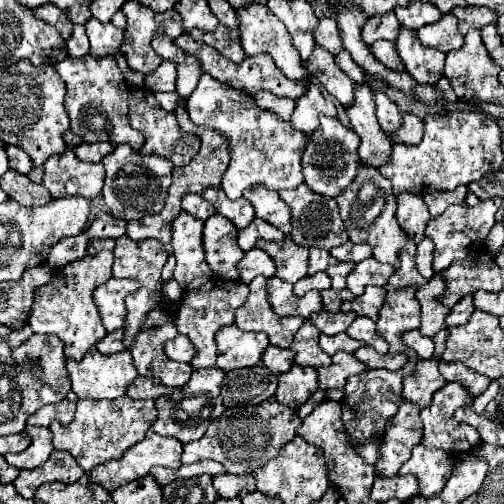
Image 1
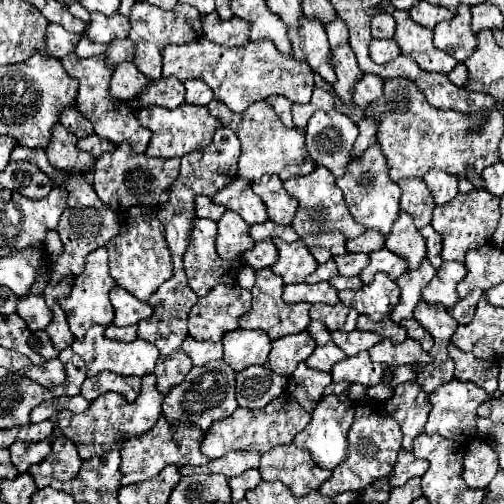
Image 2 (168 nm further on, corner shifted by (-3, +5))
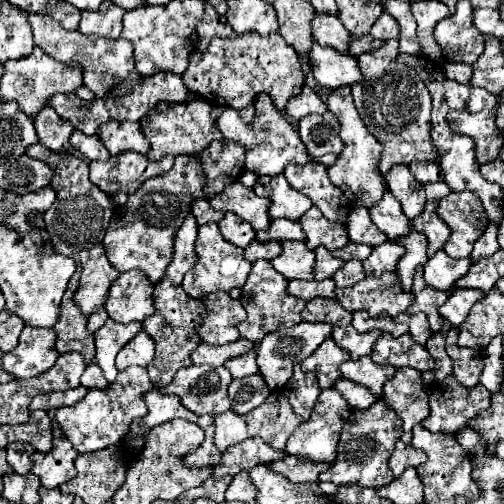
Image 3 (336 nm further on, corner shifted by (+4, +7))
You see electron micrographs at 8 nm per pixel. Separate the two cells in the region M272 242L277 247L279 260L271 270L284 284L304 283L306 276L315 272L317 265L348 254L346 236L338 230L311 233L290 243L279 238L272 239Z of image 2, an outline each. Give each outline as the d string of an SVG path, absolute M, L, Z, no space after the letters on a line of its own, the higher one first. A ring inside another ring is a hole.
M338 230L319 234L311 233L304 237L304 241L318 265L324 264L332 258L348 254L346 236Z
M274 238L272 242L277 247L279 260L271 270L274 274L278 274L284 284L304 283L306 276L317 269L317 261L307 249L304 239L289 243Z

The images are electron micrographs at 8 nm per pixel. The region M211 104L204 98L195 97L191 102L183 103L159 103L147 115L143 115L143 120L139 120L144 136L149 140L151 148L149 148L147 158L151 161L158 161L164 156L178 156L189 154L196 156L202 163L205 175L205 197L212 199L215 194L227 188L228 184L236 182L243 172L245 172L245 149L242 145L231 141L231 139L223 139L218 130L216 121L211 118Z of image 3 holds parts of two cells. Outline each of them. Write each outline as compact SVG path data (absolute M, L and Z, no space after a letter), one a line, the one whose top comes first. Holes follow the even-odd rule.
M195 97L191 102L156 104L147 115L143 115L143 120L139 120L142 132L151 145L147 155L148 160L158 161L164 156L175 157L179 154L196 156L208 148L211 142L223 139L216 121L210 117L210 112L211 104L199 97Z
M231 139L211 142L196 157L203 166L207 199L212 199L215 194L227 188L228 184L236 182L245 172L245 149Z

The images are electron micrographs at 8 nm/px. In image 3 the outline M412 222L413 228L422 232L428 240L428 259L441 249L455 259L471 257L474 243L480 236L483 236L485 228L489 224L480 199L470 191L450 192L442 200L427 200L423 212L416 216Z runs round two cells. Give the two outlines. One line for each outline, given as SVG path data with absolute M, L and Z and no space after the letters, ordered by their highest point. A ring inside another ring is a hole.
M470 191L450 192L437 203L437 215L451 229L444 252L455 259L471 257L474 243L489 224L478 196Z
M440 199L427 200L423 212L412 220L413 228L422 232L428 240L428 259L432 258L438 250L443 249L451 236L448 224L437 215L437 203L440 203Z

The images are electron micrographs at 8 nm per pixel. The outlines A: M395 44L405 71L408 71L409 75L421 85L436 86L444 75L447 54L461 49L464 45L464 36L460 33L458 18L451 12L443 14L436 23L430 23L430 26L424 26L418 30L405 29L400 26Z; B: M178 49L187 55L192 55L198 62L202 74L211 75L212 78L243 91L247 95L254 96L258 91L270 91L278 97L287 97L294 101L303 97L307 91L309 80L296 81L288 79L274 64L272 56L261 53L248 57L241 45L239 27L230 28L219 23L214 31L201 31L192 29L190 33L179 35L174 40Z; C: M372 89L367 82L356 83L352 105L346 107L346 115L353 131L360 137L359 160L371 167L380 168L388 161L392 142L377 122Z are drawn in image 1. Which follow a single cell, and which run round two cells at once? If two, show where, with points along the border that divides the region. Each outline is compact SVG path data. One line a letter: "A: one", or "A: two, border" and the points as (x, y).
A: two, border (417, 30), (417, 37), (425, 46), (439, 49), (446, 54)
B: two, border (189, 35), (196, 40), (210, 44), (234, 62), (240, 61), (247, 56)
C: one

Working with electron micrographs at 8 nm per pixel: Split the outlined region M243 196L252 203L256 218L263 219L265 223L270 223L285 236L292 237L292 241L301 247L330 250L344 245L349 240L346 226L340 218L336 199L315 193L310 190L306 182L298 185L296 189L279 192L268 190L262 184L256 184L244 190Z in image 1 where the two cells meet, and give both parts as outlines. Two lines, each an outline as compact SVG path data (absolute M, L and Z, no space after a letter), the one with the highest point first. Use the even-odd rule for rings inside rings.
M306 182L298 185L296 189L279 191L280 198L285 201L291 210L291 230L289 236L294 243L301 247L318 247L323 250L344 245L349 240L346 226L340 218L337 201L333 197L323 195L310 190Z
M262 184L253 185L244 190L243 196L252 203L256 218L270 223L285 236L289 236L291 230L291 210L285 201L280 198L279 192L268 190Z

